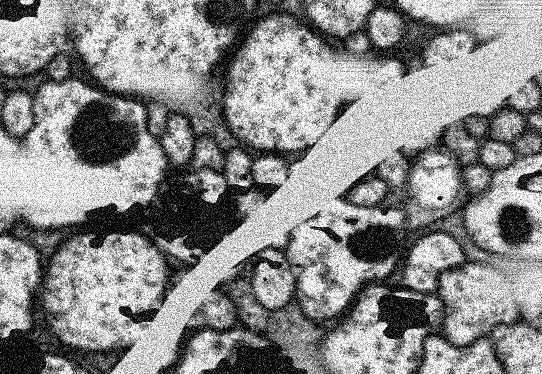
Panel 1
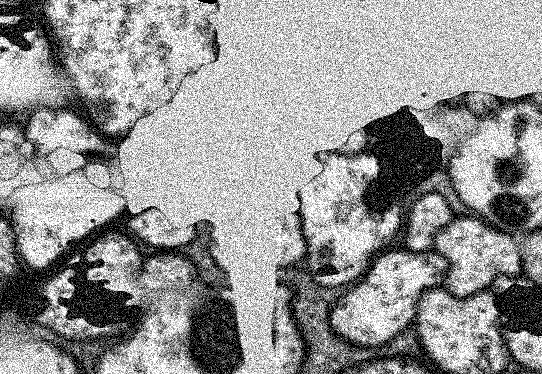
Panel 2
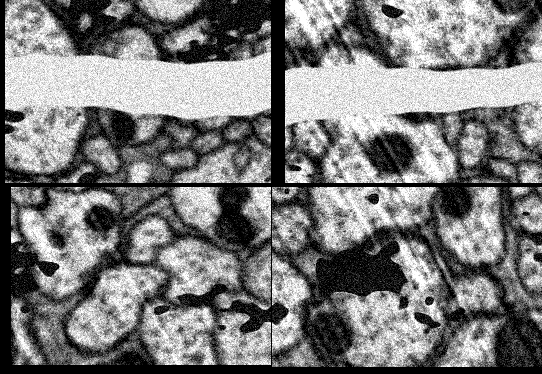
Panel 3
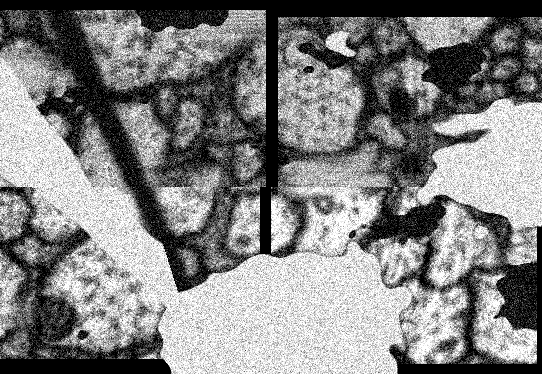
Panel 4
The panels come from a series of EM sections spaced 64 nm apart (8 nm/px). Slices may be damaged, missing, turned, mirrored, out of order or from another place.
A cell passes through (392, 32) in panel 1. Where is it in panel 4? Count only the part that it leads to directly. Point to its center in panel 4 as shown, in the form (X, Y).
(390, 38)

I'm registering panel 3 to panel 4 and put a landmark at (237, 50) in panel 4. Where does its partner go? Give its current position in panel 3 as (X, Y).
(514, 31)

